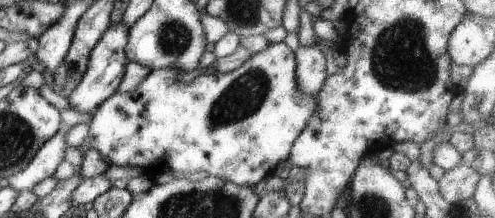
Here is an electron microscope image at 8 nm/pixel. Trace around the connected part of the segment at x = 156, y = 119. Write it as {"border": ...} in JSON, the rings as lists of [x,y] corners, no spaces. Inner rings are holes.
{"border":[[[284,41],[269,43],[267,47],[260,52],[251,54],[241,66],[234,68],[232,71],[219,74],[201,74],[193,78],[187,84],[177,84],[176,76],[179,70],[177,69],[153,69],[149,71],[139,86],[134,87],[126,93],[113,93],[109,98],[106,98],[92,114],[91,122],[89,122],[89,130],[83,142],[77,147],[82,155],[87,148],[95,148],[103,155],[108,165],[115,166],[141,166],[143,170],[155,168],[162,176],[162,179],[171,179],[171,173],[176,172],[179,176],[182,172],[205,172],[206,175],[211,175],[220,178],[222,181],[229,181],[239,186],[253,187],[259,180],[267,176],[270,172],[273,173],[275,166],[281,161],[286,161],[291,145],[295,137],[305,128],[308,118],[311,118],[313,111],[316,109],[316,94],[298,93],[296,89],[295,78],[295,57],[294,52],[289,49],[289,46]]]}

